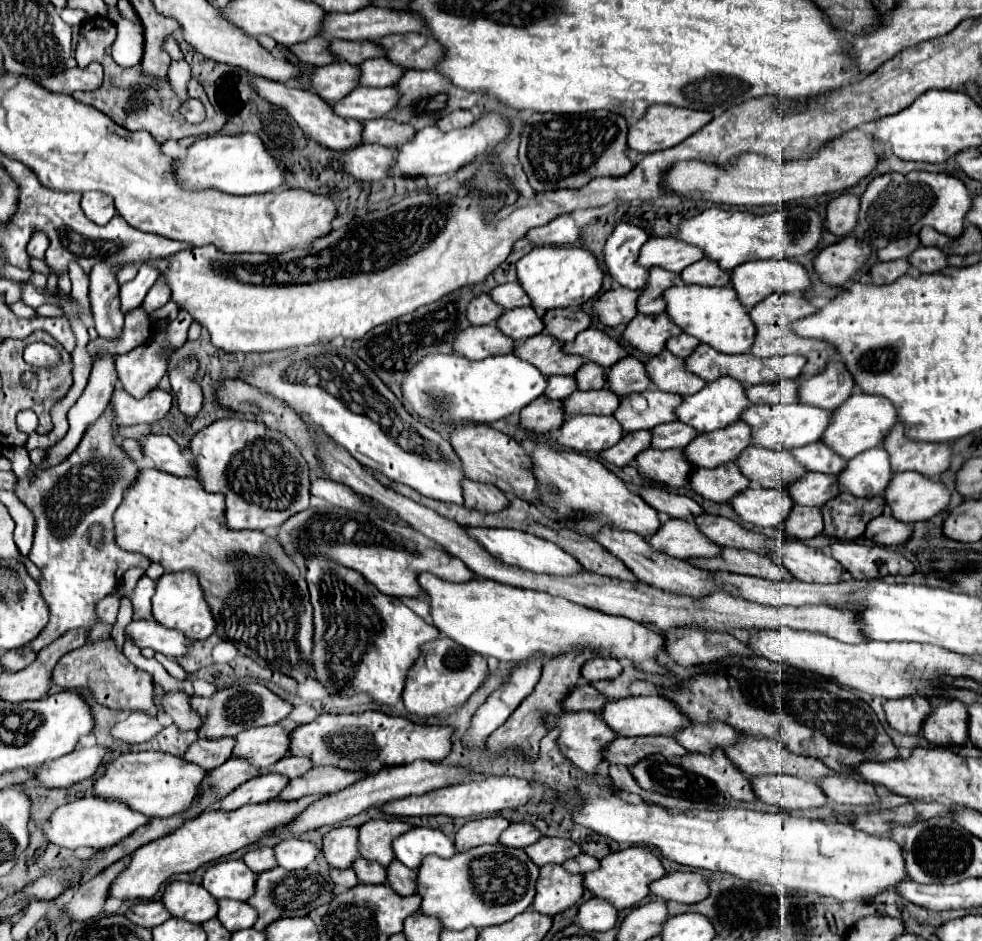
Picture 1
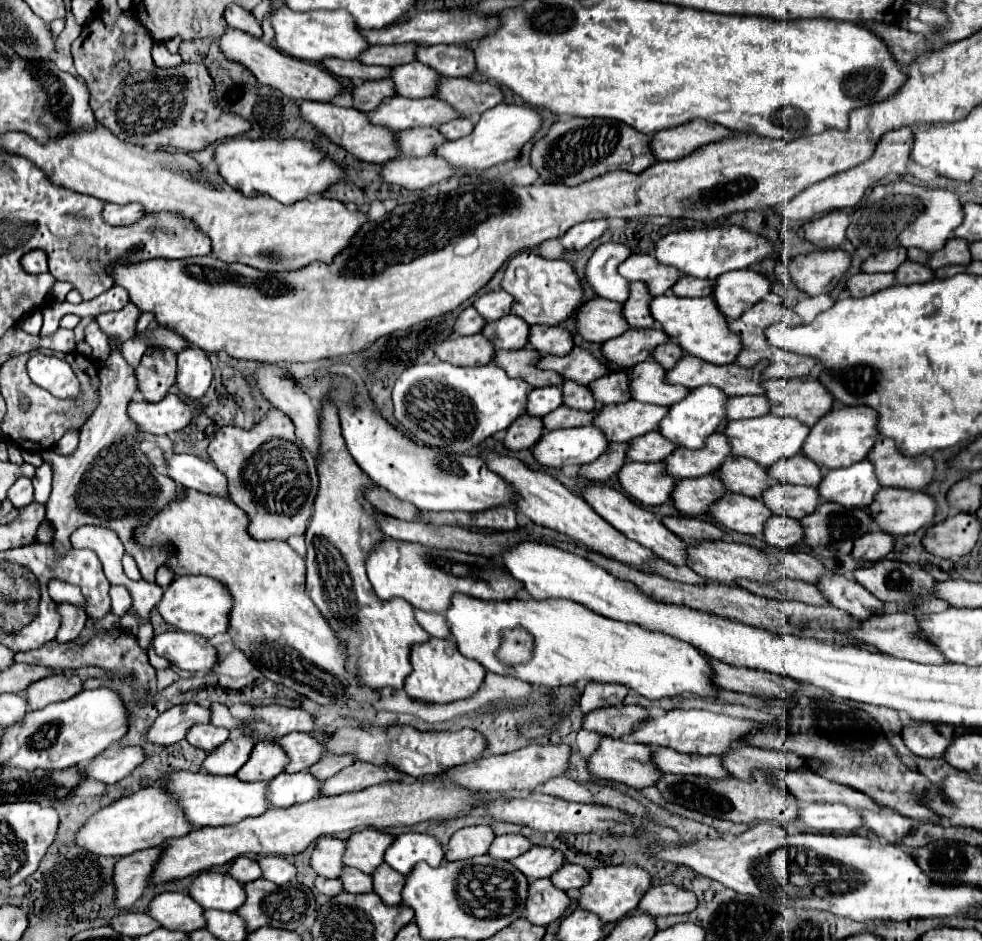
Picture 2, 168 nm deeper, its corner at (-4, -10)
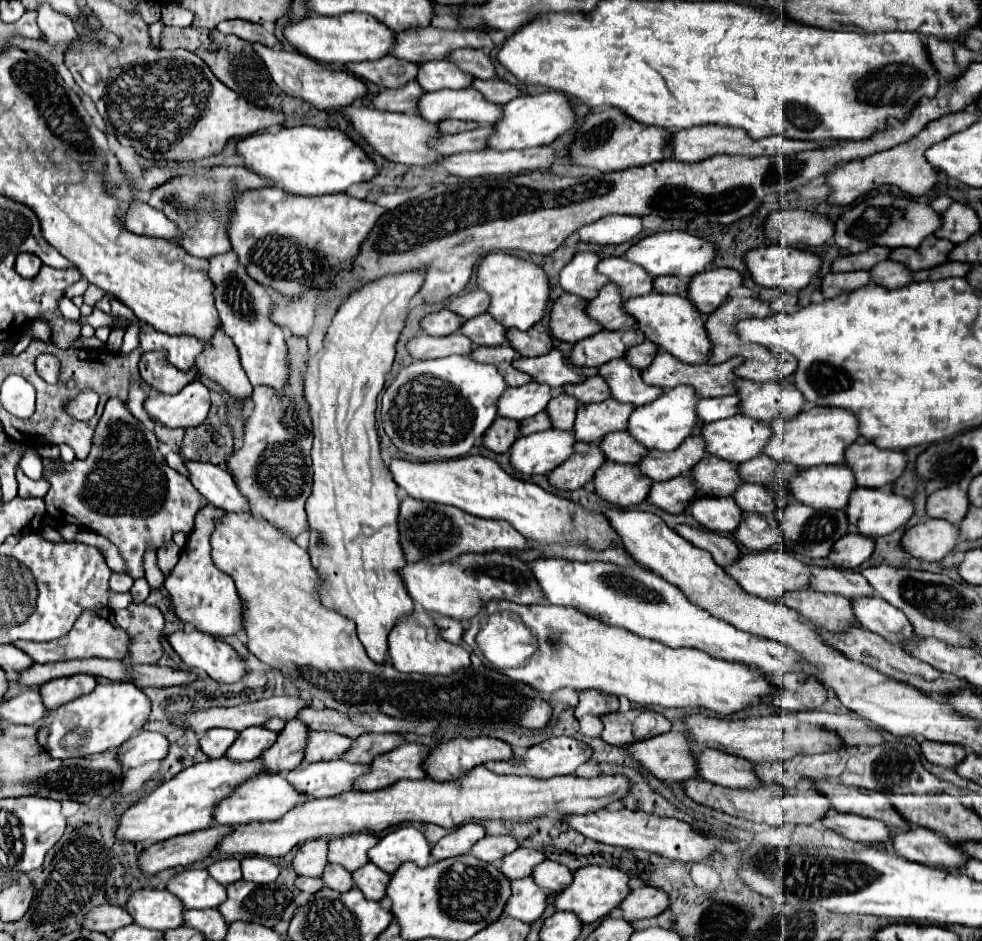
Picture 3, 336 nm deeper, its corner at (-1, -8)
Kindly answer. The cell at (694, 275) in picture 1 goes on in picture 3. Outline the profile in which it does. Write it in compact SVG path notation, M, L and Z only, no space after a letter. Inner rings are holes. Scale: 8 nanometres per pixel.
M665 276L665 278L653 278L653 292L661 294L677 294L685 296L687 284L681 282L677 276Z

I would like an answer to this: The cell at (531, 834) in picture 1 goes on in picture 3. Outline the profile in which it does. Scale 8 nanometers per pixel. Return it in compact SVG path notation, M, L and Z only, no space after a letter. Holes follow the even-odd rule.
M485 836L473 844L471 854L483 862L493 864L493 862L501 860L503 856L511 854L517 846L519 846L517 840L513 840L509 836Z

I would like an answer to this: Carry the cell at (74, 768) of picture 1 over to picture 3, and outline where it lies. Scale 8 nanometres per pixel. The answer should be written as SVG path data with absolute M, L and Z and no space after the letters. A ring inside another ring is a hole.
M141 730L133 738L129 738L117 752L123 768L137 768L151 760L163 760L169 752L169 740L159 732Z

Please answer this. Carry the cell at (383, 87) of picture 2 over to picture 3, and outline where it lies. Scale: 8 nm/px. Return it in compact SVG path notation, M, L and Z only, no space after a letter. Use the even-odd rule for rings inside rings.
M413 80L403 88L383 88L373 98L373 106L387 112L415 112L417 98L421 98L421 94L425 92L421 90L421 86L417 86L417 80Z

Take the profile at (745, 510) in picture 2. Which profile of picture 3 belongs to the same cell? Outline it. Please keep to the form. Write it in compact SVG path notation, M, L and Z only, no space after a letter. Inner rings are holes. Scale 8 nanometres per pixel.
M693 498L687 512L709 532L733 532L743 516L733 498Z

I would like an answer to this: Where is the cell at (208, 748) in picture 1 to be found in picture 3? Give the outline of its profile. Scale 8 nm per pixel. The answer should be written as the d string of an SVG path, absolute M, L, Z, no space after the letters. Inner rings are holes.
M245 728L239 738L235 740L235 744L227 750L225 756L229 756L229 760L235 762L243 762L243 760L253 760L259 758L267 748L271 748L277 740L279 732L267 730L267 728Z

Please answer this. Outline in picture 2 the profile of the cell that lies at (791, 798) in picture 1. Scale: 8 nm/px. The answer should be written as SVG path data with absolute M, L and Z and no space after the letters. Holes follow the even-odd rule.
M808 804L800 808L798 818L804 826L820 830L820 832L824 830L852 832L864 826L862 816L844 804Z

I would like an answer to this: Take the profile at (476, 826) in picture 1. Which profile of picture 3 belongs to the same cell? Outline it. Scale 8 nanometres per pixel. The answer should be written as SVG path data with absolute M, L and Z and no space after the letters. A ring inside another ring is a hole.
M477 822L461 824L459 828L455 828L453 832L449 832L447 836L443 836L431 848L431 858L433 860L445 860L445 858L467 854L471 850L471 846L477 840L481 840L483 836L485 836L485 828L481 824L477 824Z

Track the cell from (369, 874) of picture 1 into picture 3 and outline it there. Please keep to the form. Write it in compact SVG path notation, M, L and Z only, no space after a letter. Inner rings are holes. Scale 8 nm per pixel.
M327 864L323 870L323 882L327 888L337 890L337 892L347 892L355 886L351 872L347 872L345 868L337 866L337 864Z

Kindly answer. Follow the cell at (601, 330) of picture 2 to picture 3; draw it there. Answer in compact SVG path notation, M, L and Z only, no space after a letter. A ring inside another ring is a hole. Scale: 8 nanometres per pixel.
M563 294L553 302L549 328L551 336L569 344L575 344L587 336L593 336L601 326L585 314L585 300L573 294Z

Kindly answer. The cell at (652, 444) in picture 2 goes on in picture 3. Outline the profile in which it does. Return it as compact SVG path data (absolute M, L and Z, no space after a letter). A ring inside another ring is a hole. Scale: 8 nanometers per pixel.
M613 432L601 438L601 452L607 460L617 464L637 464L643 456L647 456L647 448L635 442L627 432Z

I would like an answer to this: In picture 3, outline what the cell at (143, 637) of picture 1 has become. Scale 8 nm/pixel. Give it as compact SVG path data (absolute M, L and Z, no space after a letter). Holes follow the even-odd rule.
M177 630L175 634L167 636L167 640L189 668L203 670L221 684L239 682L247 674L247 668L239 652L221 638L215 638L199 630Z

